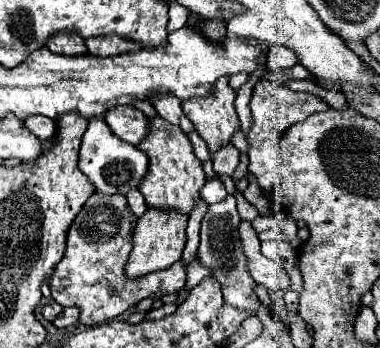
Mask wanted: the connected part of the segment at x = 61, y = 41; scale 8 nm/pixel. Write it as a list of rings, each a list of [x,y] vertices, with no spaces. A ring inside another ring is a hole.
[[[56,33],[48,41],[46,47],[56,55],[84,55],[84,53],[88,53],[86,41],[82,37],[78,37],[76,33]]]

